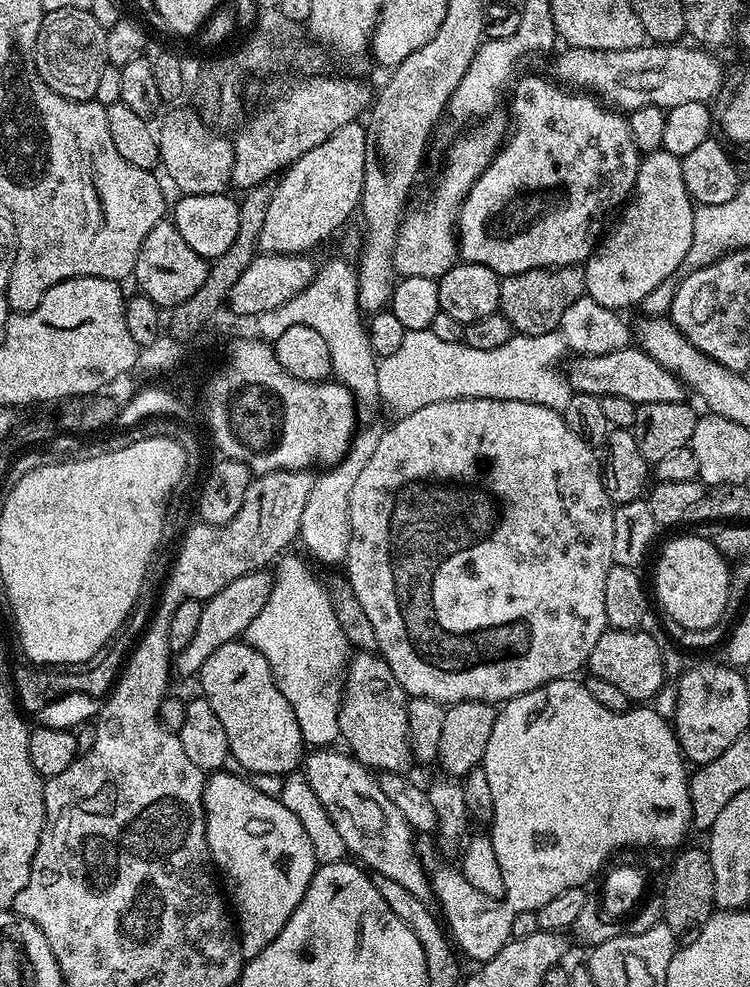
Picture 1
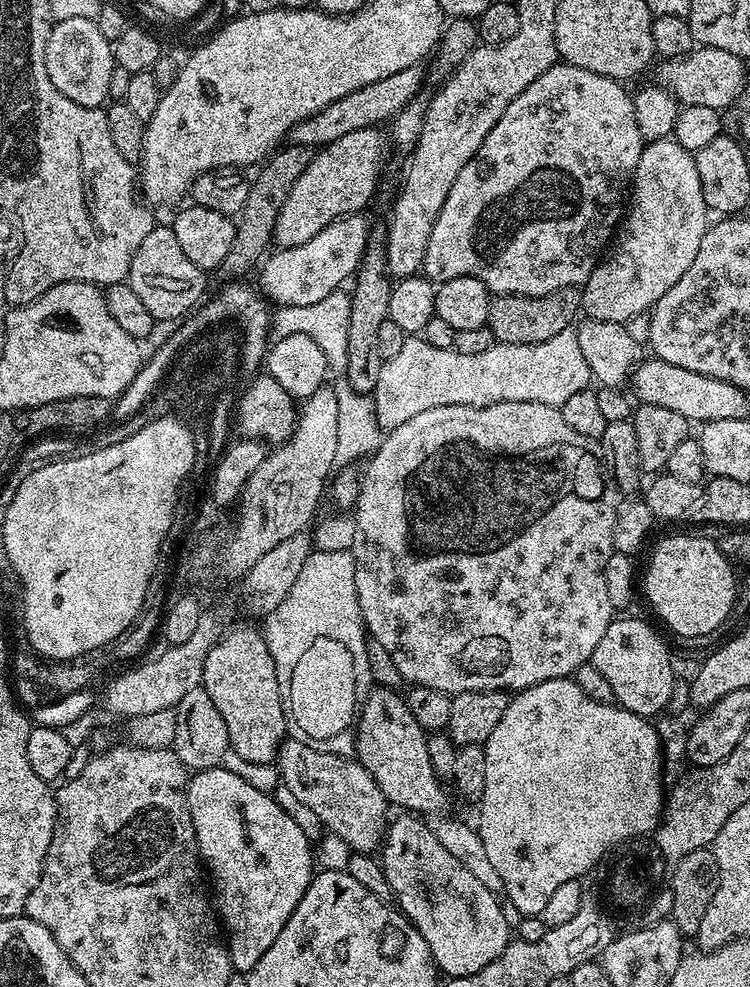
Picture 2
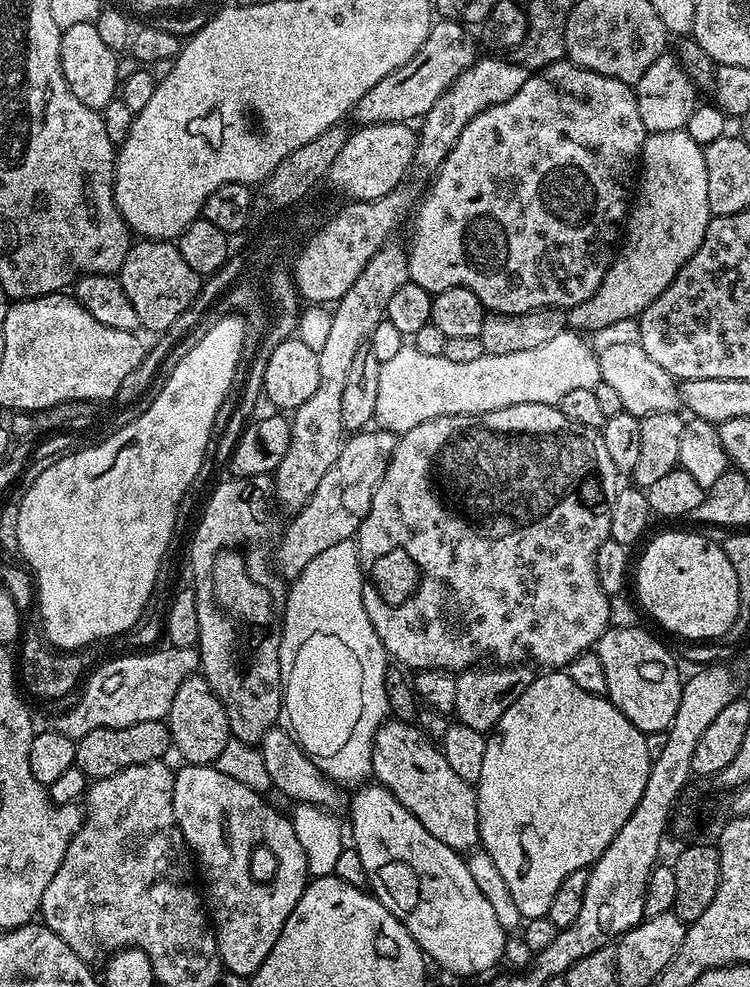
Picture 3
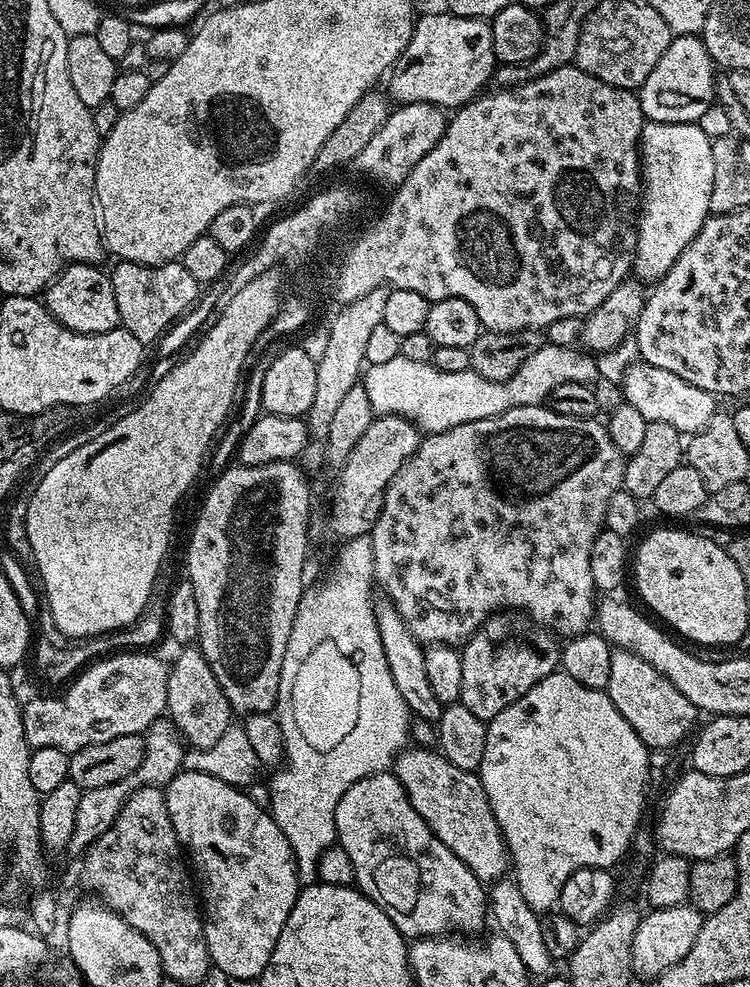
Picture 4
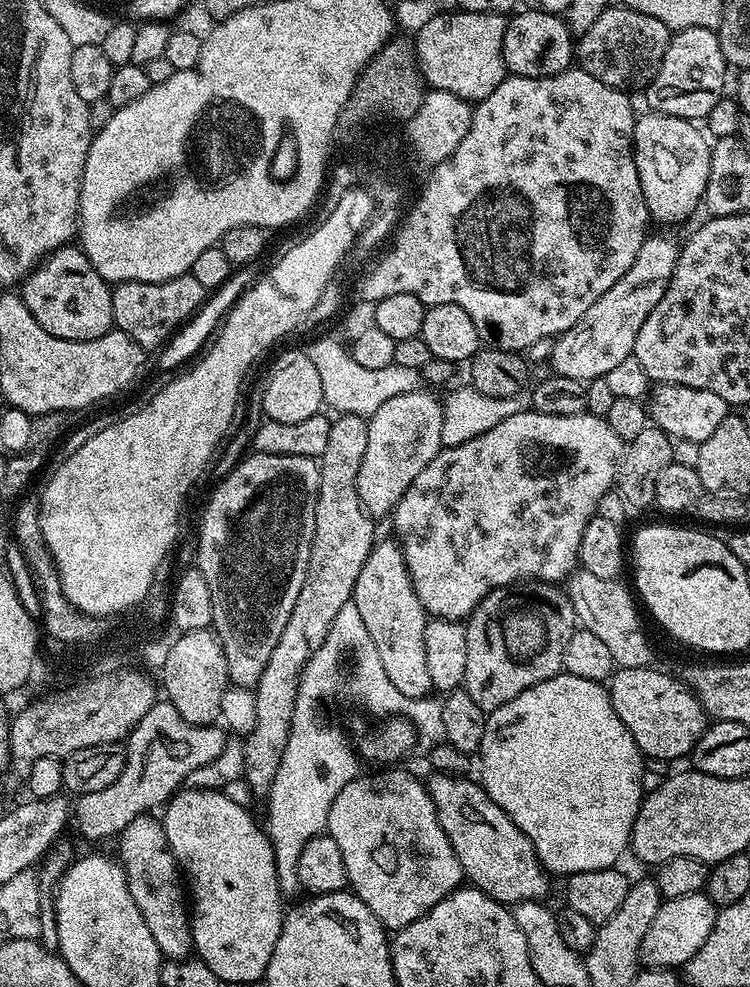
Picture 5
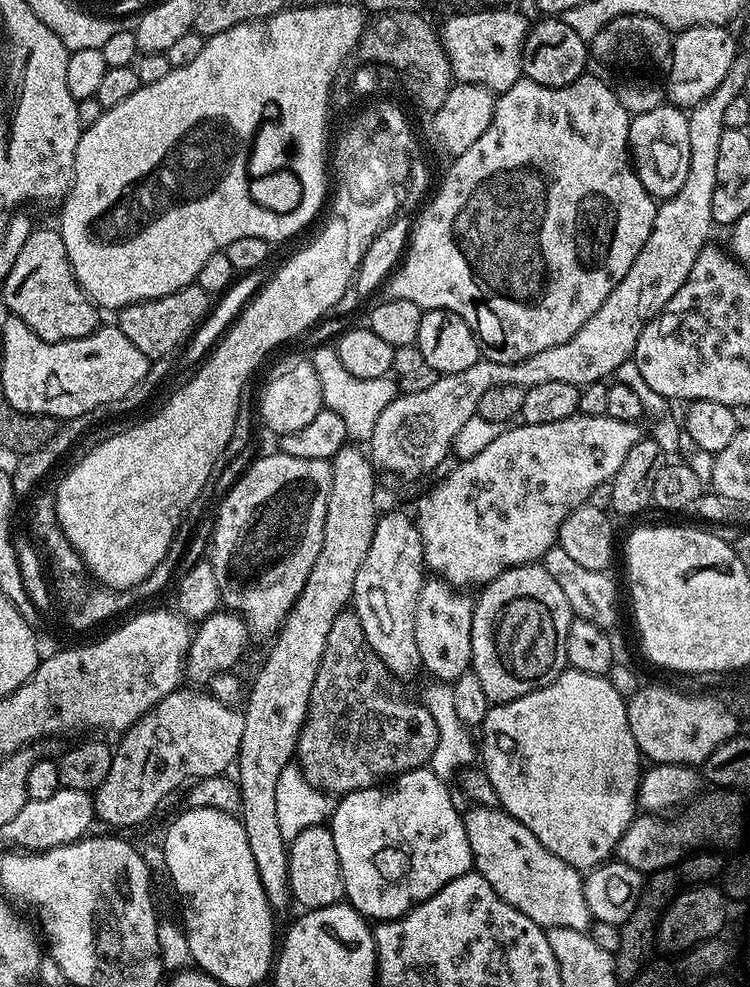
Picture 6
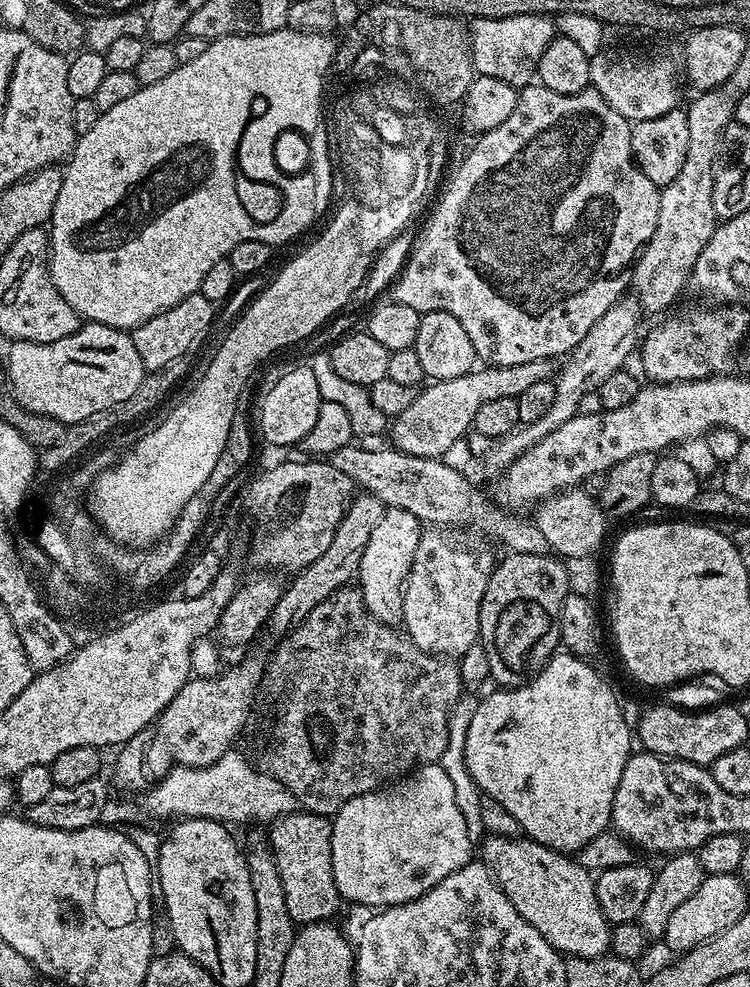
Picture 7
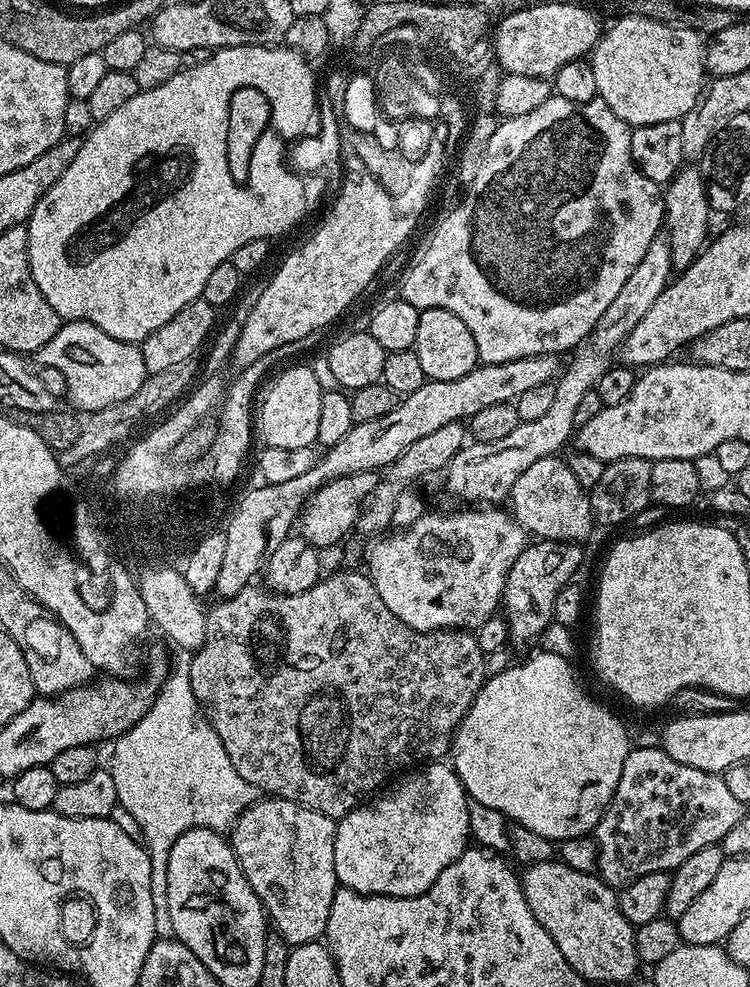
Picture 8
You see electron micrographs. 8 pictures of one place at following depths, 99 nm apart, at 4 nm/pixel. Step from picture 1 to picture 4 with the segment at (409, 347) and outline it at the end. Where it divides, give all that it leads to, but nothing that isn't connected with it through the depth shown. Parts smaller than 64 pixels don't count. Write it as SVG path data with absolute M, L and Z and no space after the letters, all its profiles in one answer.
M545 344L510 379L502 382L483 378L472 369L446 373L432 364L413 362L398 355L388 362L368 364L362 374L362 383L373 413L406 417L426 434L445 432L454 426L494 417L522 405L543 405L551 390L564 382L595 383L599 377L596 360L589 353L577 350Z

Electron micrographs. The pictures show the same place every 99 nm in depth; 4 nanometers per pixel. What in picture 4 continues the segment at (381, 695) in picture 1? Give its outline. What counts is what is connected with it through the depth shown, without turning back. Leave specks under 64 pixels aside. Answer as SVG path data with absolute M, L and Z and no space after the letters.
M408 746L395 757L394 774L398 778L398 782L402 782L410 806L414 806L414 810L418 810L418 814L422 814L422 818L430 831L479 880L482 882L495 882L509 871L510 861L508 858L508 848L504 844L504 835L494 818L494 810L490 810L490 802L486 798L484 787L476 772L458 770L458 766L454 766L454 762L447 760L444 753L439 750Z

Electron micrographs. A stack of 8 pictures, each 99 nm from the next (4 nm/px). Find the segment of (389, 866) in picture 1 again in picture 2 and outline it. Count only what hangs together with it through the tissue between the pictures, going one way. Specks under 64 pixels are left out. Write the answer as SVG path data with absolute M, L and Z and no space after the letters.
M290 736L280 744L276 767L281 785L293 791L293 795L318 816L321 827L331 835L342 838L358 854L370 854L381 847L382 837L390 820L390 815L386 812L389 811L390 805L378 784L374 782L374 778L370 777L369 772L358 760L320 751L305 739Z

